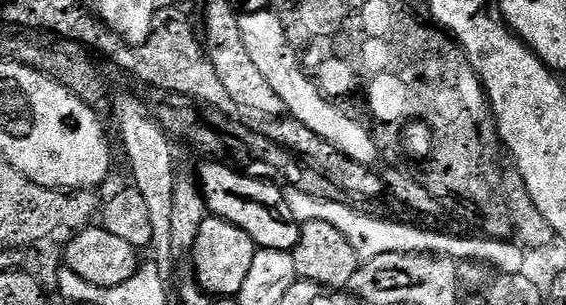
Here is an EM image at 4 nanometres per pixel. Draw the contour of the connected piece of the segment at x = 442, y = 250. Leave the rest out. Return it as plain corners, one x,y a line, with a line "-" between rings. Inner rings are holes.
291,186
284,188
285,200
291,213
295,213
300,224
307,221
327,221
327,225
335,225
347,241
351,241
351,249
355,249
358,260
371,257
383,257
383,253
415,253
416,255
443,255
448,259
460,262
477,261
487,263
503,275
519,275
525,249
512,240
491,239
486,235
479,237
459,237
457,235
440,235
437,231
424,231
421,227
412,227
409,223
392,223
389,217
376,219
370,215
359,213
349,203
323,201
319,197
307,197
307,193
299,193
299,189

